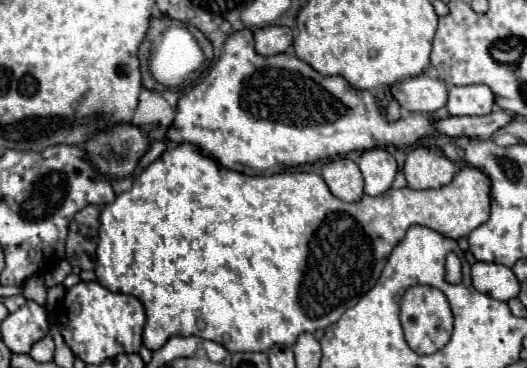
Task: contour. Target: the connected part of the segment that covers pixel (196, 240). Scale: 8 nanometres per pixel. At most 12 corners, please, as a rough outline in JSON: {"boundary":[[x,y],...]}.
{"boundary":[[173,145],[99,217],[151,351],[335,323],[411,225],[489,219],[473,165],[345,203]]}

